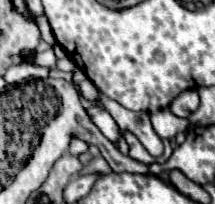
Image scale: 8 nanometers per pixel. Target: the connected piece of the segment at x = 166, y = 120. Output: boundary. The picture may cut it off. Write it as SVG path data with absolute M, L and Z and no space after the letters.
M168 108L158 110L156 114L150 116L152 118L152 126L156 130L156 134L160 138L174 138L178 132L184 132L188 128L188 120L186 118L176 118Z

